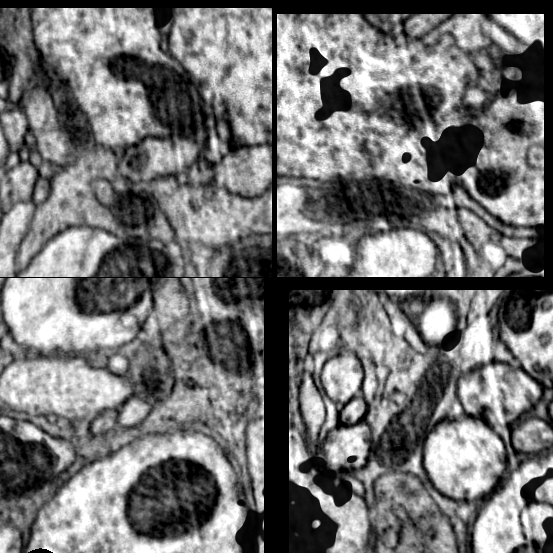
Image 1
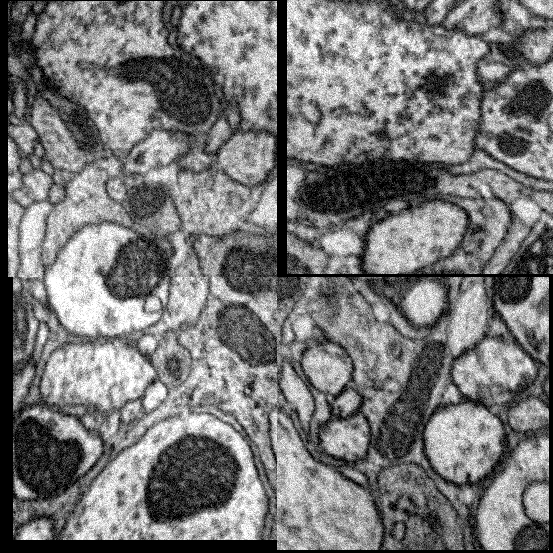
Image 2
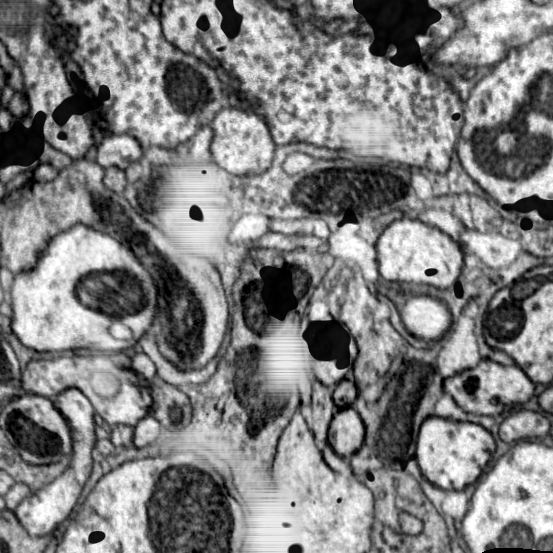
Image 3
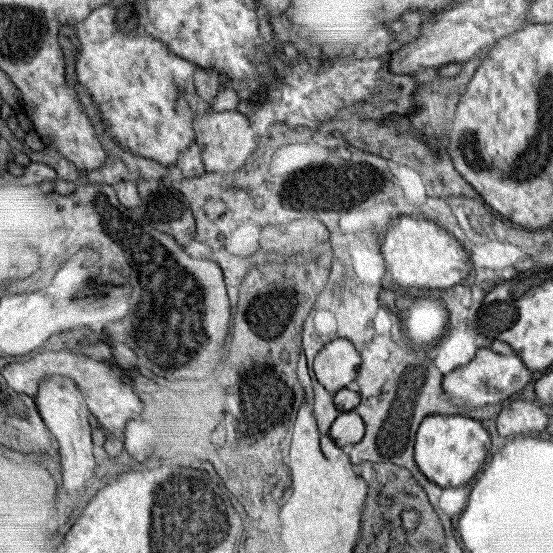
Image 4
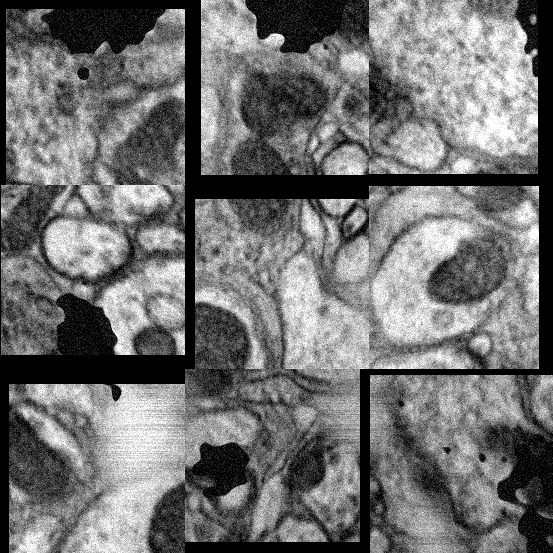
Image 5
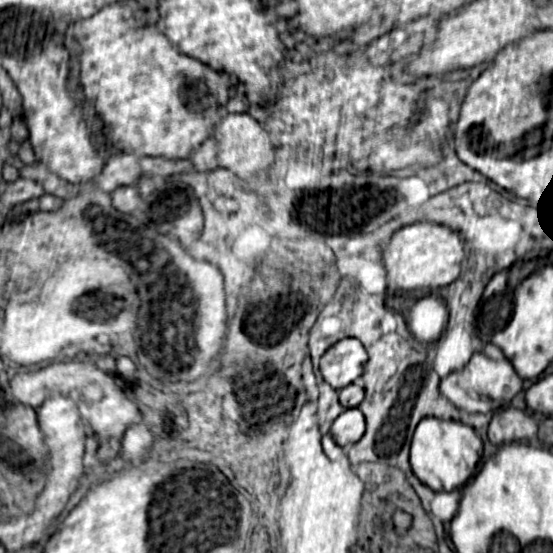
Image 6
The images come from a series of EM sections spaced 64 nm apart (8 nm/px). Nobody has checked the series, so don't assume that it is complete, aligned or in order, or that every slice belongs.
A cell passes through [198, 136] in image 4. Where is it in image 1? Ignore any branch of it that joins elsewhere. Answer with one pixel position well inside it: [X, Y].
[250, 171]

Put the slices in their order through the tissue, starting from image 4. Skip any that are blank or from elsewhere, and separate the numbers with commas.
4, 6, 3, 5, 2, 1

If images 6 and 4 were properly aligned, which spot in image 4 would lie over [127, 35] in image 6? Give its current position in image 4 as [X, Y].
[118, 36]

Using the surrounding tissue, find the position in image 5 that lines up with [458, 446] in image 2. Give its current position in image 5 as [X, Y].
[77, 246]

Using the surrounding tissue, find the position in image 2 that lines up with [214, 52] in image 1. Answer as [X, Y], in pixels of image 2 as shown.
[227, 36]

